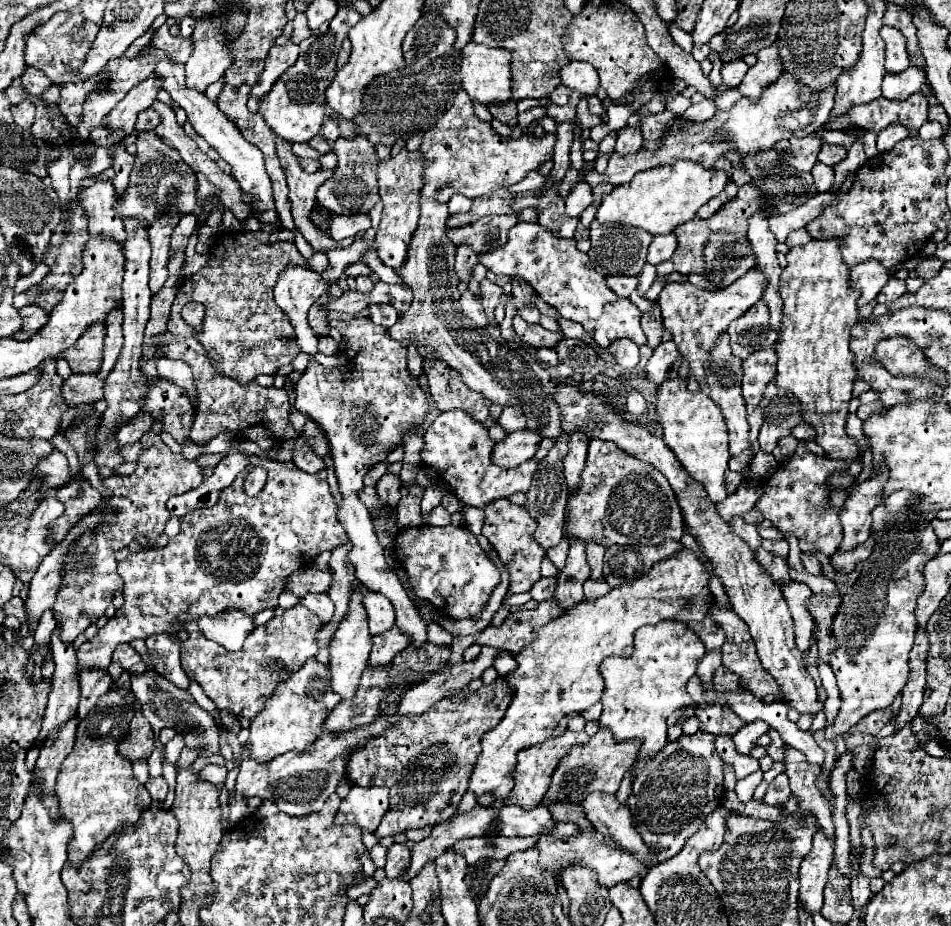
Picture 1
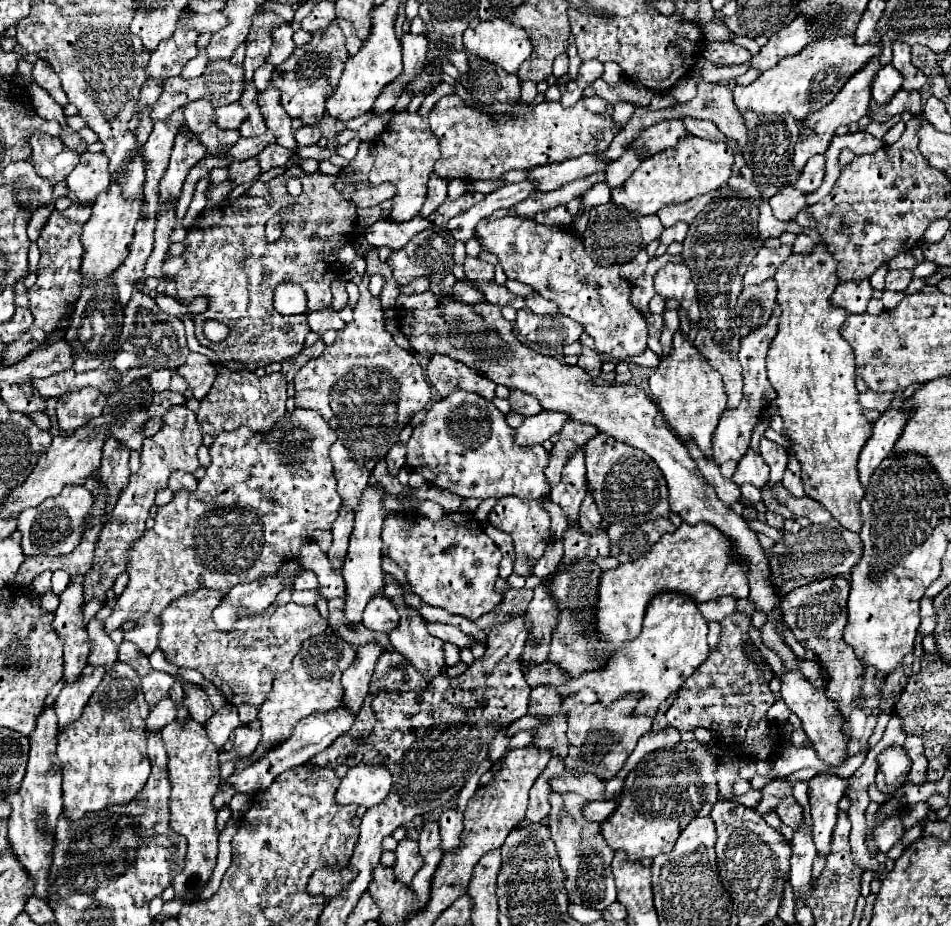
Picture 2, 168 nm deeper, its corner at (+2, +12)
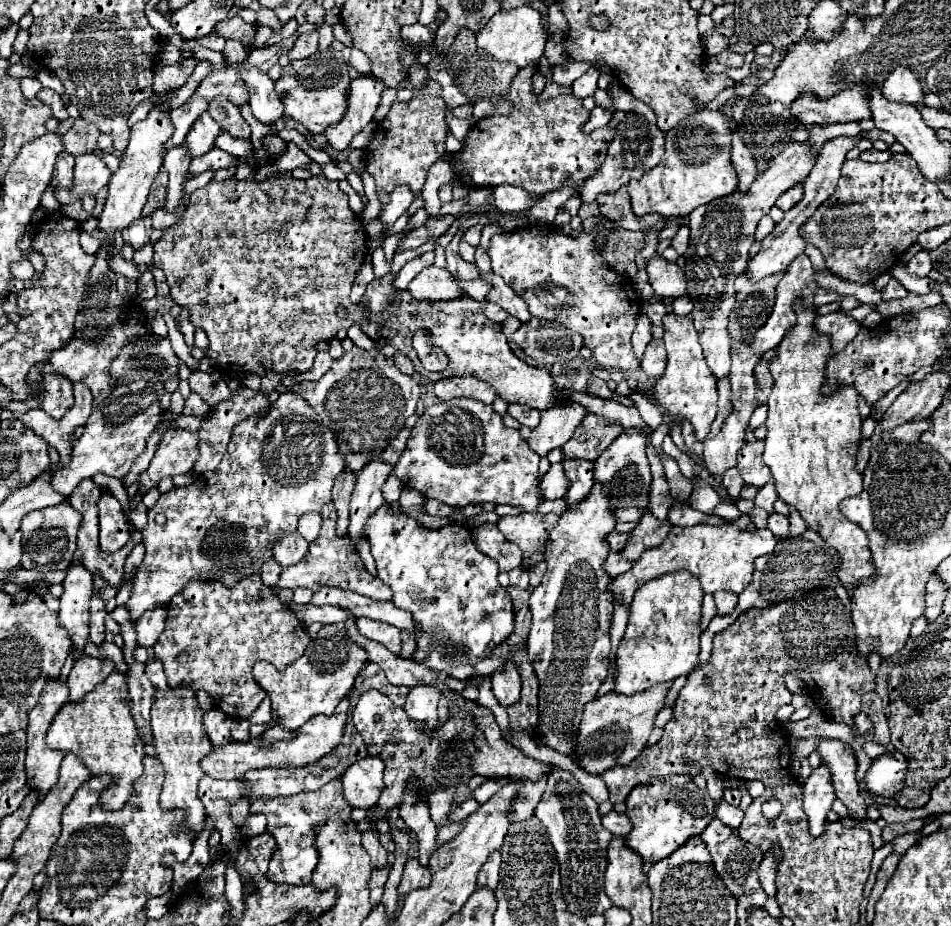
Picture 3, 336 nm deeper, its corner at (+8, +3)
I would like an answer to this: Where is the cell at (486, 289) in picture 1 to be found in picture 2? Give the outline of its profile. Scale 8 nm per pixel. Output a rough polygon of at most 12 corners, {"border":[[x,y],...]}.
{"border":[[466,256],[462,268],[470,280],[494,280],[494,266]]}

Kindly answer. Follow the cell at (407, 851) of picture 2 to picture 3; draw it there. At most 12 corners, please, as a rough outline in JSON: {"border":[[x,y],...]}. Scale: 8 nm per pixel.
{"border":[[418,859],[406,861],[400,895],[408,895],[418,887],[430,885],[430,869],[422,867]]}

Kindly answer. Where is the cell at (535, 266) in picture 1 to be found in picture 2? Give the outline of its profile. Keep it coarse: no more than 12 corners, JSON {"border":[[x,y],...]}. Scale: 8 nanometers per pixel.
{"border":[[482,220],[510,280],[584,326],[596,352],[646,350],[620,266],[598,266],[572,230]]}

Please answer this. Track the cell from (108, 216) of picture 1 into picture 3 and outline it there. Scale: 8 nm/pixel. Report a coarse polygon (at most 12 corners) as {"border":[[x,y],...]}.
{"border":[[94,153],[76,157],[72,187],[54,195],[60,205],[96,197],[112,171]]}

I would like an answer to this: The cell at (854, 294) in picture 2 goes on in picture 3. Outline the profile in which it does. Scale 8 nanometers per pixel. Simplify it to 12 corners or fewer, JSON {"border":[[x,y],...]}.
{"border":[[844,311],[816,317],[832,353],[856,337],[860,321]]}

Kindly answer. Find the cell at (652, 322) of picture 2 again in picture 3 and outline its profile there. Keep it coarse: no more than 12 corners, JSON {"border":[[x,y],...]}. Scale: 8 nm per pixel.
{"border":[[652,339],[640,367],[648,377],[660,377],[666,367],[662,339]]}

